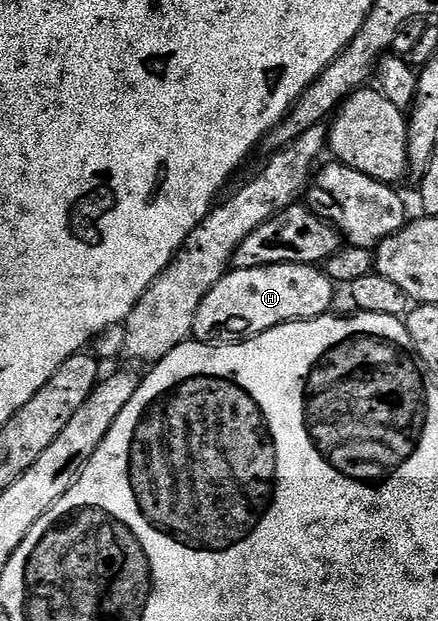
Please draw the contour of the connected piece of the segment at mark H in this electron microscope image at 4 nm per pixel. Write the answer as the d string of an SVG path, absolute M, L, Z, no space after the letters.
M282 264L281 266L263 266L249 270L232 270L225 274L214 288L202 300L198 308L198 316L194 316L192 338L197 342L209 344L231 344L237 340L254 338L275 326L287 322L304 322L308 318L322 318L329 313L332 306L332 290L334 284L328 279L323 269L316 266L299 266L298 264Z

